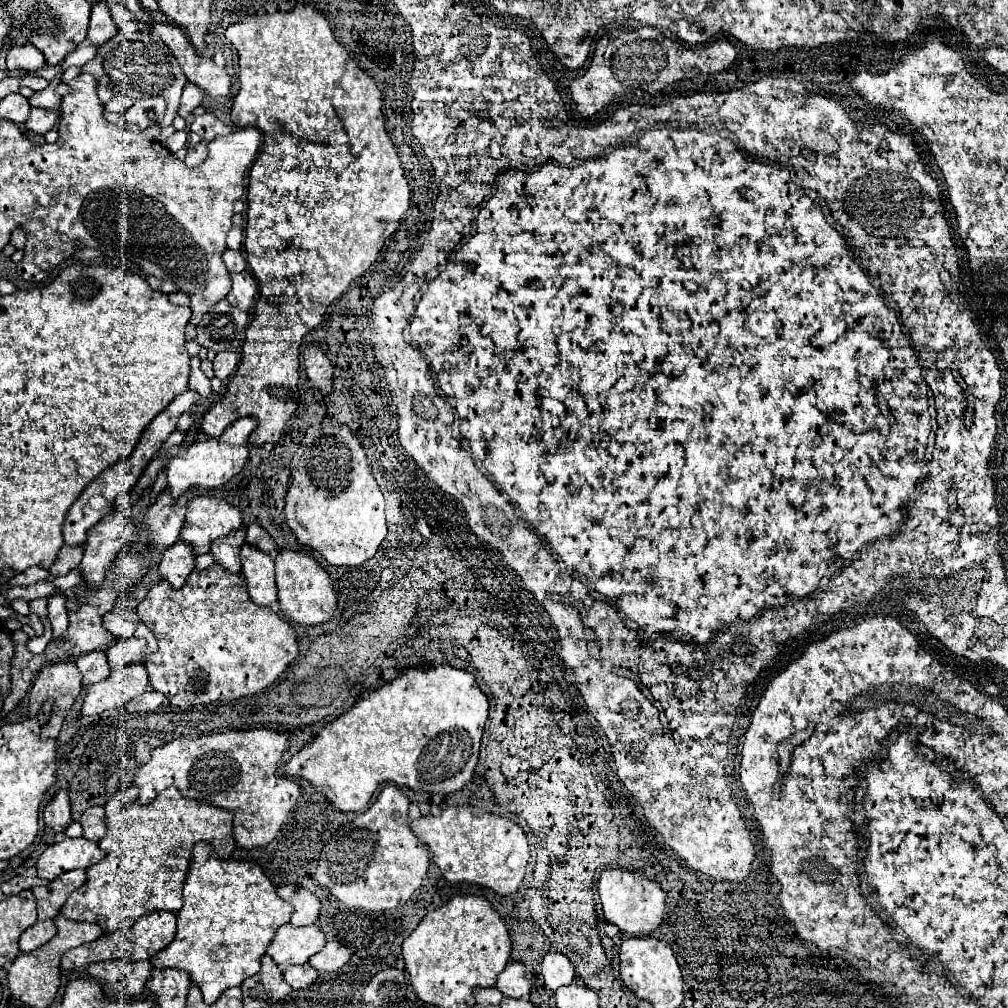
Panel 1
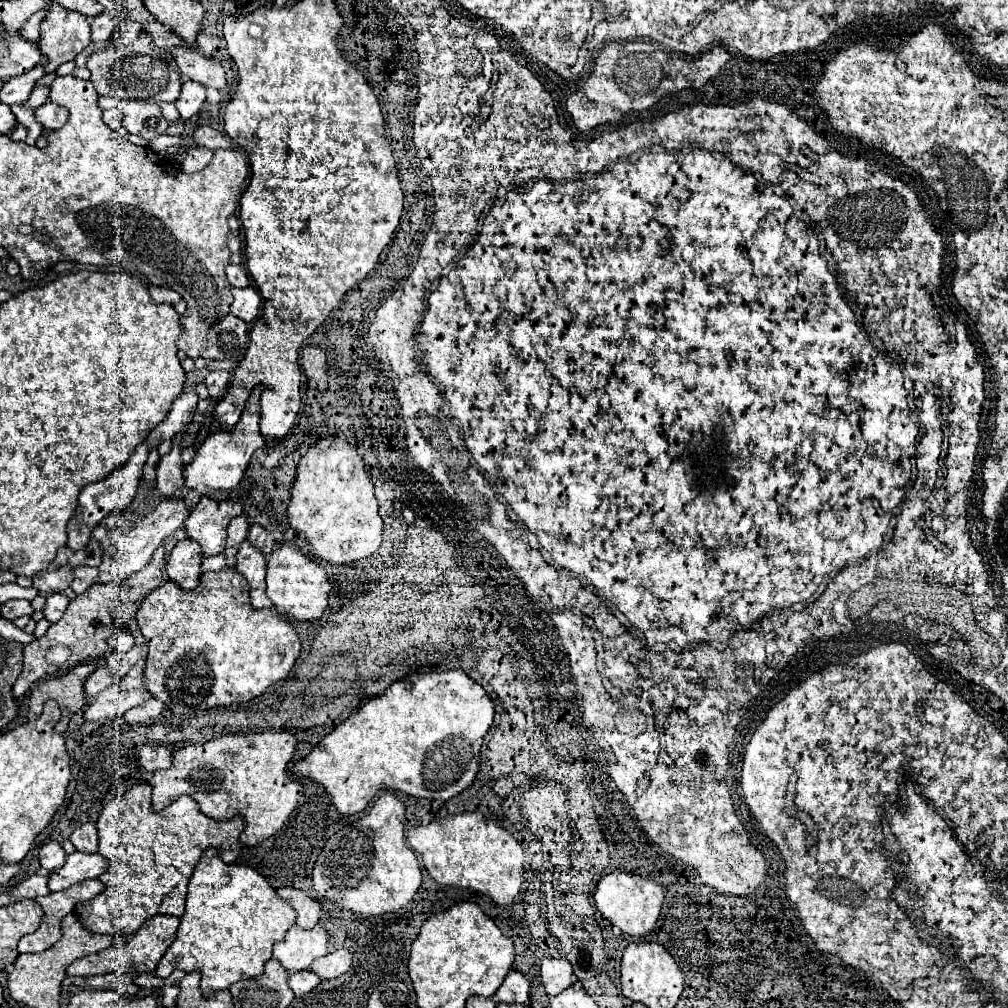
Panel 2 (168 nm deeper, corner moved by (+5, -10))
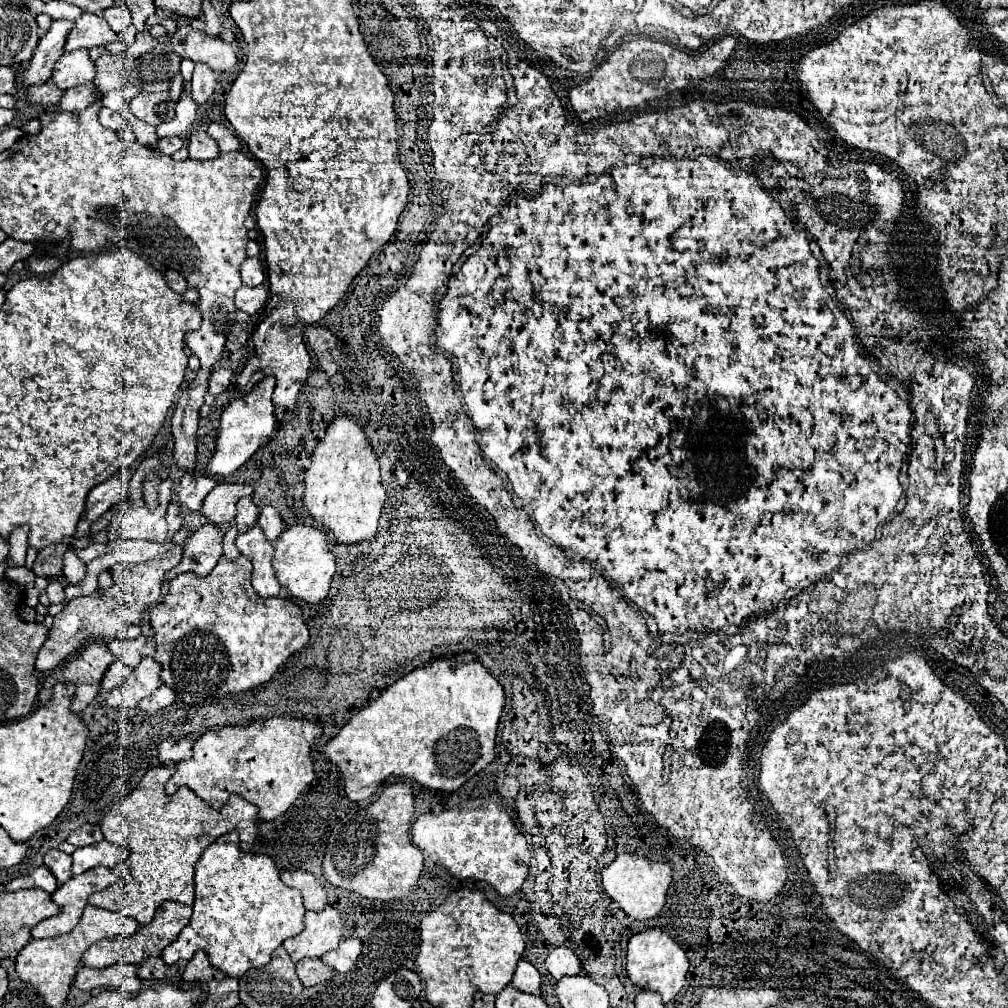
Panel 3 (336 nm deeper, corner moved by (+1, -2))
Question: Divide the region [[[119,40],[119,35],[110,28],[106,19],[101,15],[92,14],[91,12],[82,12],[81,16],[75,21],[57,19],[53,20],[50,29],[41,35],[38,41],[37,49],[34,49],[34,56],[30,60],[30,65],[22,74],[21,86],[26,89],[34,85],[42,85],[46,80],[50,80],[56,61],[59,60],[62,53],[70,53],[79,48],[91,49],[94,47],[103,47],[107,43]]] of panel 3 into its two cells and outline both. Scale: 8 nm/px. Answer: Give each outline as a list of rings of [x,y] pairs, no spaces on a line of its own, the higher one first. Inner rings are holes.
[[[82,12],[74,21],[70,33],[66,35],[63,53],[70,53],[79,48],[103,47],[114,40],[119,40],[119,35],[110,28],[106,19],[91,12]]]
[[[57,19],[53,20],[50,29],[41,35],[37,49],[34,49],[34,56],[30,65],[22,74],[21,86],[26,89],[34,85],[42,85],[50,80],[56,61],[63,53],[63,45],[67,33],[70,33],[74,21]]]

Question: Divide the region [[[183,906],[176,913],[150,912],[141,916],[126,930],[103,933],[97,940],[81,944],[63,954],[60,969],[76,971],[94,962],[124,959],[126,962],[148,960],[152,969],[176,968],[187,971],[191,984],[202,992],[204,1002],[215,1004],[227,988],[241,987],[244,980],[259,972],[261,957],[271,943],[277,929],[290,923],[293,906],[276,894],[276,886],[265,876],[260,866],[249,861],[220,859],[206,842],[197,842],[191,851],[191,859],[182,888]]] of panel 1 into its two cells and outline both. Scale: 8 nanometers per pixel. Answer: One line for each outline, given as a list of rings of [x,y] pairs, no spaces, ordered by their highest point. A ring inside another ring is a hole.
[[[197,842],[182,888],[183,906],[176,912],[176,933],[173,941],[151,959],[152,969],[176,968],[187,971],[191,984],[202,992],[204,1002],[215,1004],[227,988],[241,987],[244,980],[259,972],[261,957],[277,929],[290,923],[293,906],[276,894],[276,886],[265,876],[260,866],[249,861],[220,859],[206,842]]]
[[[168,911],[150,912],[141,916],[133,926],[126,930],[103,933],[97,940],[81,944],[63,954],[60,961],[60,969],[65,972],[67,968],[76,971],[79,967],[86,967],[94,962],[106,960],[124,959],[126,962],[137,962],[139,960],[151,959],[157,952],[166,948],[173,941],[176,933],[176,913]]]

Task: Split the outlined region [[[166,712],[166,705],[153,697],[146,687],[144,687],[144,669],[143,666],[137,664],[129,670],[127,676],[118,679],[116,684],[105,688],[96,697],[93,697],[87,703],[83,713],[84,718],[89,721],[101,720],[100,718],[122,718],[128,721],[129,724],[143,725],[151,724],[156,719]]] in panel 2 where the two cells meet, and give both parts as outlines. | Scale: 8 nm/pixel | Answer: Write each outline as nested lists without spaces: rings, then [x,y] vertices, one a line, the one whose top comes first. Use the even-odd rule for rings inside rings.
[[[137,664],[129,670],[127,676],[118,679],[116,684],[105,688],[87,703],[83,713],[89,721],[100,718],[122,718],[131,708],[141,706],[153,698],[144,687],[144,669]]]
[[[149,698],[146,702],[143,702],[141,706],[136,706],[131,708],[126,715],[124,715],[124,720],[128,721],[129,724],[143,725],[151,724],[155,722],[156,719],[166,712],[166,705],[158,701],[157,698]]]

